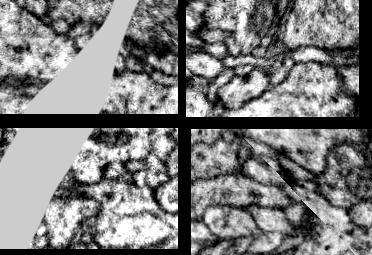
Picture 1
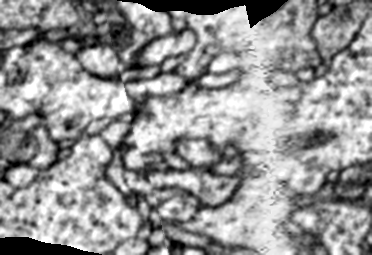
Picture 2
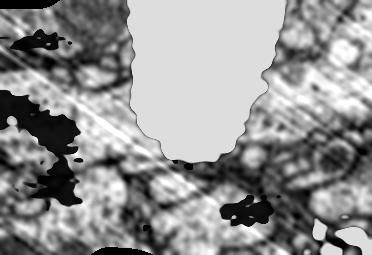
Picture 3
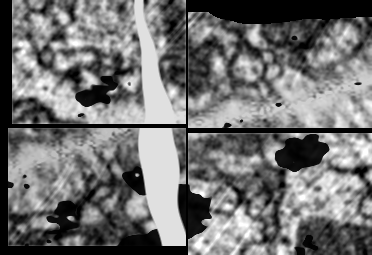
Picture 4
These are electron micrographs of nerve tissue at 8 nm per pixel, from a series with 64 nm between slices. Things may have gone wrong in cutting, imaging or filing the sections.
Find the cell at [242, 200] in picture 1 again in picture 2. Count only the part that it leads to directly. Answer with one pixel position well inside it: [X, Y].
[212, 191]

